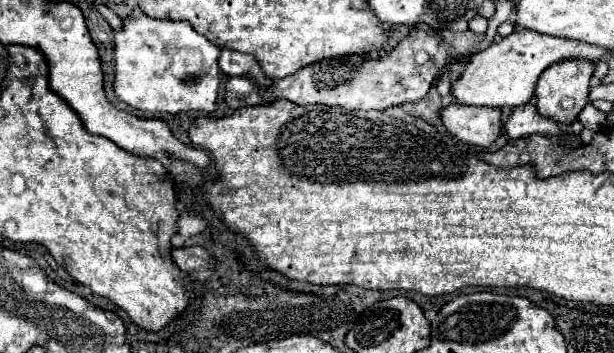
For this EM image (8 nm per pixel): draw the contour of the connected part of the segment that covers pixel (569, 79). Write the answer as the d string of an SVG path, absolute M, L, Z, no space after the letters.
M569 60L563 64L551 64L537 82L537 110L543 116L549 116L557 122L571 124L577 120L577 114L583 110L583 106L589 102L589 80L593 76L595 64L589 64L587 60Z

